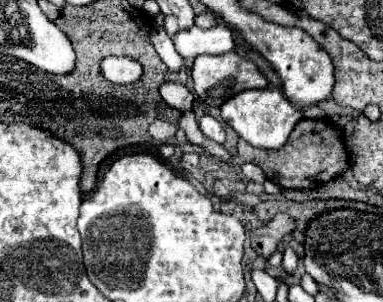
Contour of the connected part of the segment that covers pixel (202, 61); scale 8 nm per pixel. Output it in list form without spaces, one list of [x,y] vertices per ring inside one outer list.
[[[225,52],[225,54],[219,54],[219,56],[209,56],[209,54],[197,56],[195,62],[193,62],[193,68],[191,68],[191,76],[193,76],[195,94],[205,104],[211,104],[211,106],[221,106],[225,100],[229,100],[237,92],[243,92],[243,90],[249,90],[249,88],[269,86],[267,78],[259,72],[255,62],[251,62],[247,56],[243,56],[239,52]]]

